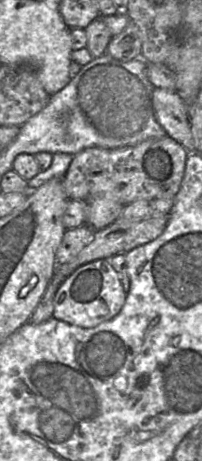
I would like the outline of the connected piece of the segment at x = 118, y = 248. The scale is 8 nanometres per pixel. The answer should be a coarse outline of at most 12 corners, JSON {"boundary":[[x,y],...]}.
{"boundary":[[169,214],[140,222],[117,219],[94,231],[72,261],[82,265],[126,254],[163,233]]}

